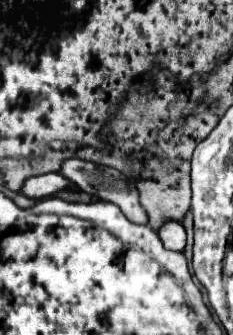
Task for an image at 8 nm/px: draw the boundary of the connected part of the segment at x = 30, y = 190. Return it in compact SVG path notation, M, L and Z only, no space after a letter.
M46 173L46 175L36 175L26 179L20 193L24 193L30 199L44 199L44 197L52 197L54 193L66 187L70 187L68 179L64 179L58 173Z

